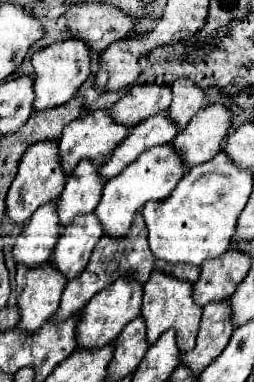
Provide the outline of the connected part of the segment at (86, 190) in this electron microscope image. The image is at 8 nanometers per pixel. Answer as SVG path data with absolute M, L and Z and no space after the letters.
M81 160L81 164L77 164L77 168L65 184L65 190L57 200L59 224L65 228L77 216L91 214L99 204L101 192L103 184L97 176L97 168L89 160Z

